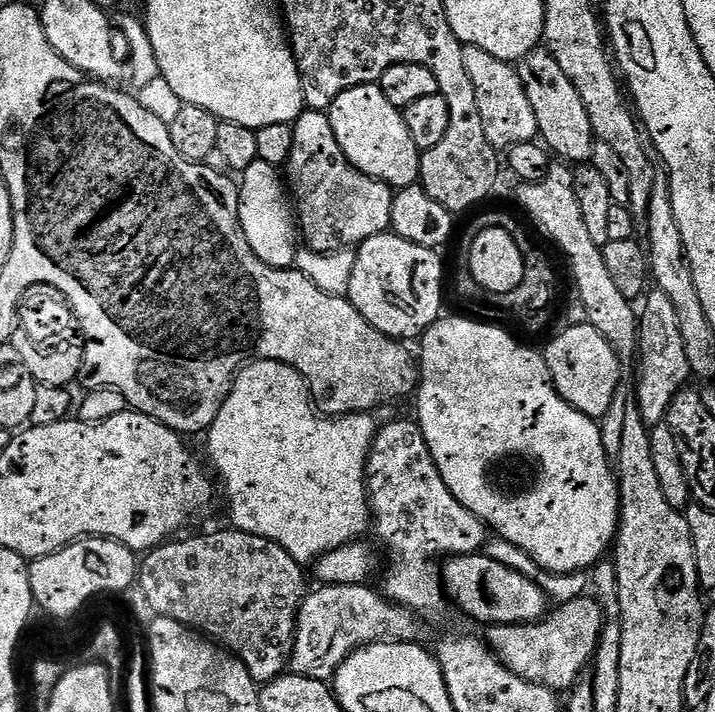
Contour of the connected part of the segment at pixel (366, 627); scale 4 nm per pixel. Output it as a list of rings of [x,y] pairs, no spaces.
[[[329,584],[317,587],[317,592],[309,591],[300,604],[300,611],[296,613],[296,634],[290,668],[295,675],[309,676],[315,680],[325,682],[335,677],[337,670],[346,662],[348,655],[365,644],[377,642],[420,642],[425,638],[424,624],[415,612],[409,608],[402,608],[392,603],[387,596],[376,592],[368,584]]]

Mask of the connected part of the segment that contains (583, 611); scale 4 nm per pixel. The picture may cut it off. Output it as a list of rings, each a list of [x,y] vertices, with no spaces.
[[[581,598],[563,601],[534,624],[491,625],[486,639],[496,657],[522,679],[553,690],[568,690],[583,677],[584,667],[593,663],[603,626],[604,611],[594,599]]]

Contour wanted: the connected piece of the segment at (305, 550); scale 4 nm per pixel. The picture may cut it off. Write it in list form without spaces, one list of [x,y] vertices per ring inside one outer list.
[[[258,359],[245,363],[236,373],[236,381],[222,410],[218,410],[218,418],[214,418],[206,433],[212,464],[220,471],[228,491],[231,527],[238,532],[265,536],[302,566],[311,565],[338,546],[359,541],[363,537],[360,535],[370,528],[366,469],[368,451],[378,431],[378,424],[372,419],[362,412],[325,418],[312,399],[307,380],[289,364]]]

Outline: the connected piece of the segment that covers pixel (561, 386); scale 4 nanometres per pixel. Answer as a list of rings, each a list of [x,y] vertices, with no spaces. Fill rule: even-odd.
[[[573,324],[565,329],[542,348],[544,361],[552,376],[552,385],[567,404],[598,422],[606,410],[610,410],[610,402],[614,402],[614,394],[620,385],[620,359],[616,357],[610,342],[606,342],[606,338],[602,338],[602,334],[598,334],[592,324]]]

